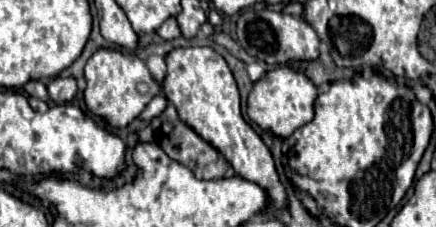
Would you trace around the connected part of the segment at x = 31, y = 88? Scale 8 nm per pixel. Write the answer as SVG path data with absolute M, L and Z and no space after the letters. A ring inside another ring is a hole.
M30 81L26 83L26 93L36 97L36 99L42 99L42 101L48 101L48 91L46 91L46 85L42 81Z

